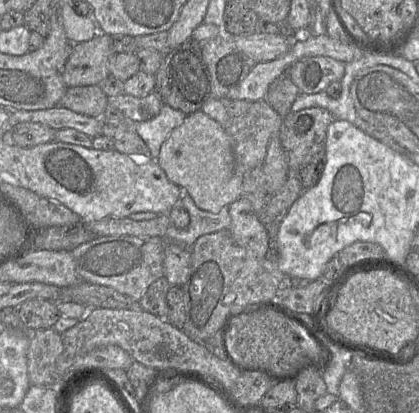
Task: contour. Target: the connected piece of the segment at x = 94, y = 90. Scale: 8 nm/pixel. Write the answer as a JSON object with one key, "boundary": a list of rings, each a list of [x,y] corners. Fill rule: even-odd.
{"boundary":[[[99,85],[68,87],[58,106],[86,116],[101,118],[108,106],[108,96]]]}

